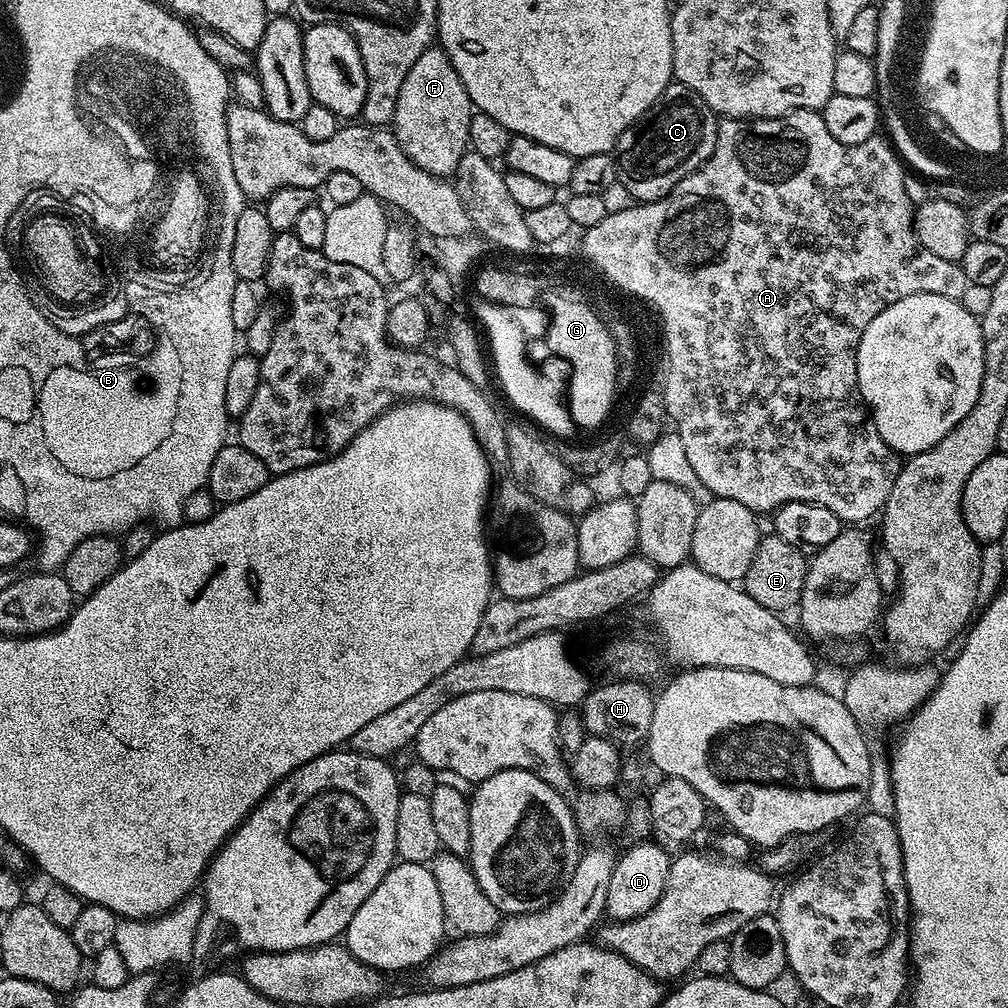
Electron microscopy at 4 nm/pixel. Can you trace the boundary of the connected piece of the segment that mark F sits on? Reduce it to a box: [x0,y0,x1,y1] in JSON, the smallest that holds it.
[390,46,473,178]

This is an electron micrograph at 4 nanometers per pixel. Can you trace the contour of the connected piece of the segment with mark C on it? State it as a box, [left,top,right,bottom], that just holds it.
[614,82,717,202]

